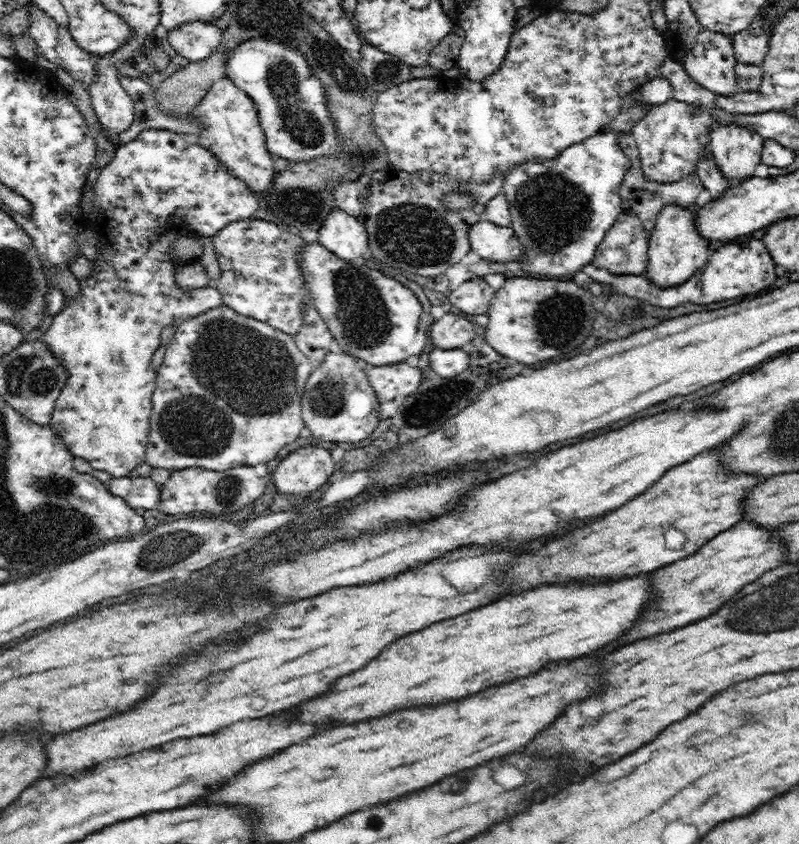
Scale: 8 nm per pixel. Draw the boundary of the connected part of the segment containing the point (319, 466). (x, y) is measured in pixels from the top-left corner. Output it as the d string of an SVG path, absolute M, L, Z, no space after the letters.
M306 445L290 452L272 472L272 482L282 494L306 496L328 482L334 472L334 460L320 445Z

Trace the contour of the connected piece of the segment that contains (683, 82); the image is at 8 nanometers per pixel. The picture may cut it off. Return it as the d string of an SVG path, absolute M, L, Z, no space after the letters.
M669 56L664 58L660 66L658 76L666 77L672 87L672 98L688 104L700 106L700 108L711 107L718 95L704 88L695 81L684 68L681 62L672 60Z

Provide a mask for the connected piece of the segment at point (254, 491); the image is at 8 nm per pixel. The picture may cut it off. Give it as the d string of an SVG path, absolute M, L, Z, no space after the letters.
M200 466L173 470L170 480L162 485L164 488L162 488L159 508L164 514L190 514L190 512L196 512L196 514L234 514L264 494L266 480L260 478L254 470L254 466L239 466L223 471L206 470Z

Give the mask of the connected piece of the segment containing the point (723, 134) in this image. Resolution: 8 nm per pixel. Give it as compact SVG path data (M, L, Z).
M717 124L710 131L709 149L718 168L728 179L754 176L754 168L761 163L762 136L741 124Z

